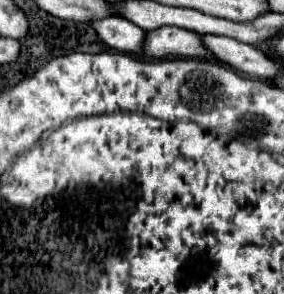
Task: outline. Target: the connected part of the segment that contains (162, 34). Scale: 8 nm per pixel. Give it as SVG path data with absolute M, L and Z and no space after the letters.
M163 26L157 30L145 32L143 40L143 56L147 58L165 58L165 56L181 56L181 58L213 58L201 44L201 36L183 28Z

